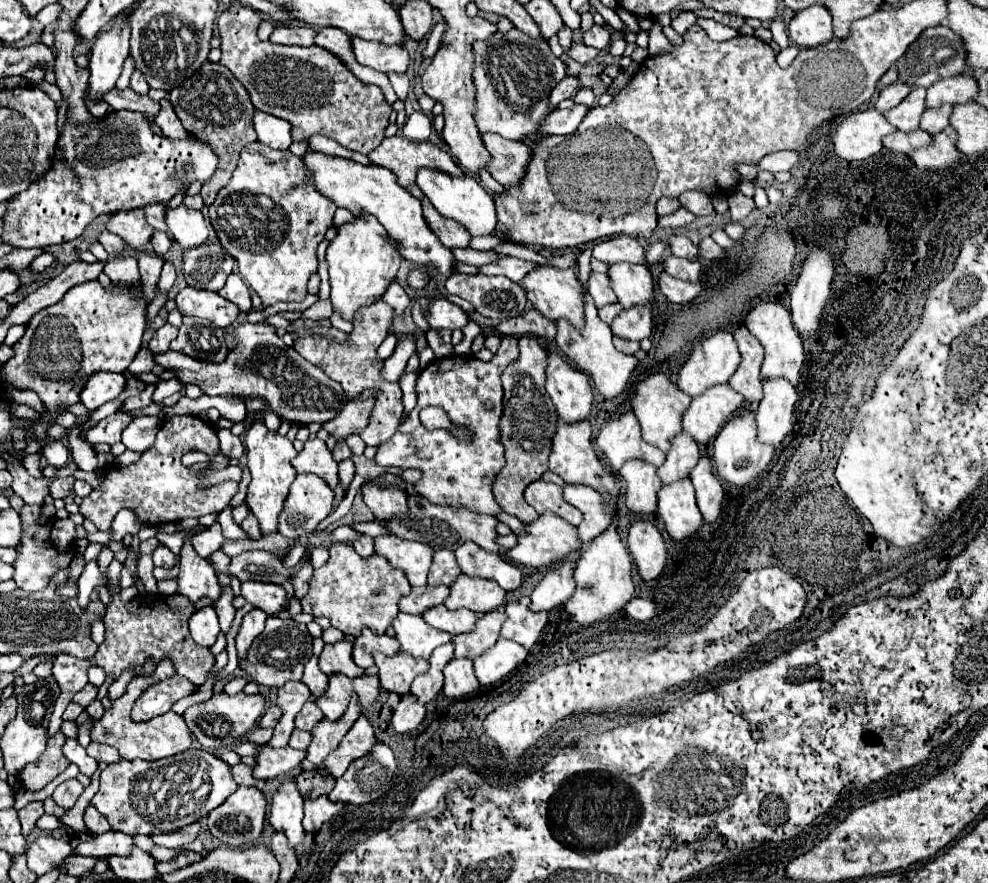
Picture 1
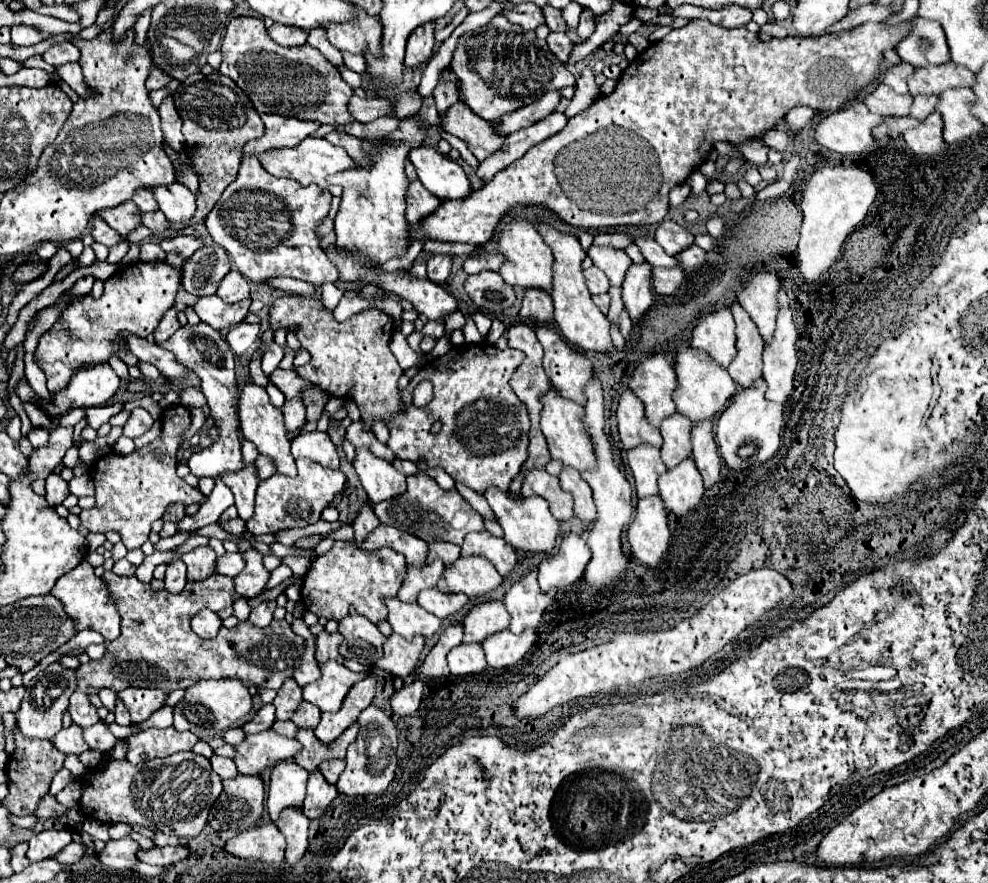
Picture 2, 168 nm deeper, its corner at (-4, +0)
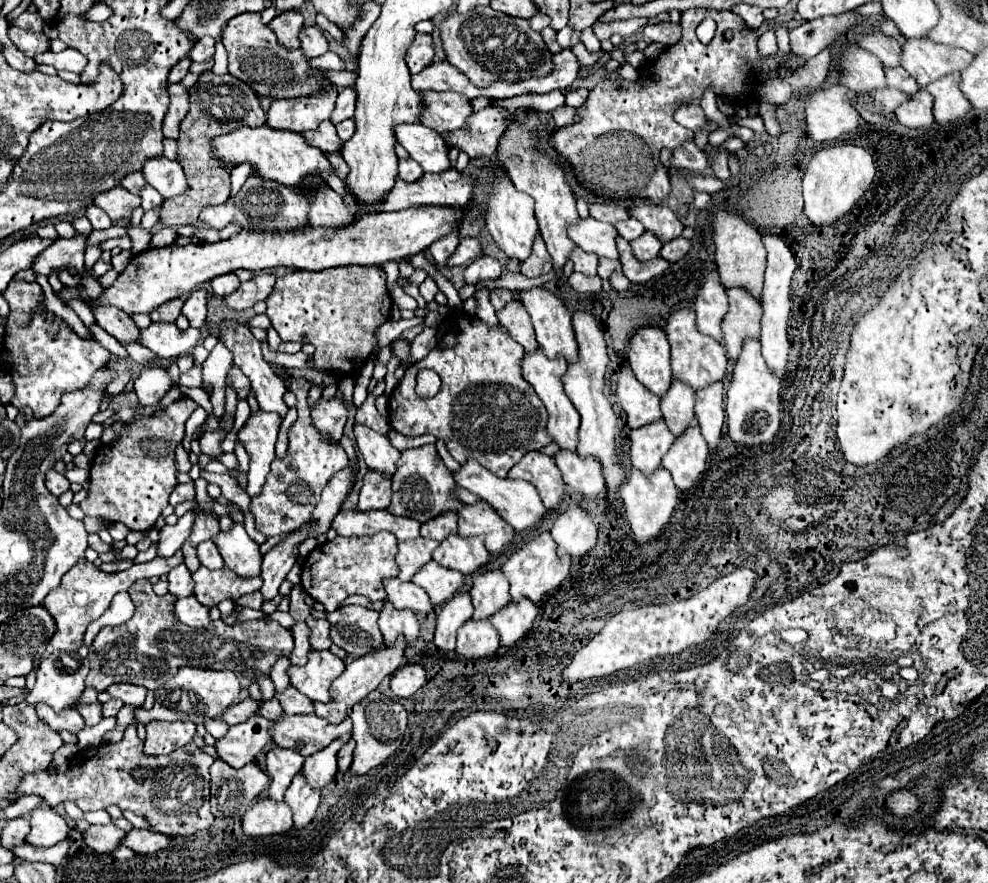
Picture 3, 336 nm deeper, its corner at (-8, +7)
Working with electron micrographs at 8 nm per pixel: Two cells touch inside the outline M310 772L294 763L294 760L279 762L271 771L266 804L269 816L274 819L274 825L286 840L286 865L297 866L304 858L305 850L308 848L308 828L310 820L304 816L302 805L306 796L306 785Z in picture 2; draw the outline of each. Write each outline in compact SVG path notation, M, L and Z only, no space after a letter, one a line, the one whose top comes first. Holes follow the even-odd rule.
M294 760L279 762L271 771L266 804L272 819L279 818L287 808L302 808L310 772L294 763Z
M287 808L274 819L274 825L286 840L286 865L297 866L308 848L310 820L300 808Z

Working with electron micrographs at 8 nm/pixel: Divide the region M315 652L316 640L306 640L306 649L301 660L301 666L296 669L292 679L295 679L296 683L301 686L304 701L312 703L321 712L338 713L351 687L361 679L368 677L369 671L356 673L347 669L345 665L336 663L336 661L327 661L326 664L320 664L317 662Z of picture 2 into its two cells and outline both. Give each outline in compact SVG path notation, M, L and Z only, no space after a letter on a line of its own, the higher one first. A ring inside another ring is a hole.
M306 640L306 649L301 660L301 666L296 669L294 677L292 677L301 688L320 679L320 663L317 662L315 652L316 640Z
M336 661L320 664L320 670L318 681L302 687L303 700L329 713L338 713L351 687L369 674L369 671L356 673Z

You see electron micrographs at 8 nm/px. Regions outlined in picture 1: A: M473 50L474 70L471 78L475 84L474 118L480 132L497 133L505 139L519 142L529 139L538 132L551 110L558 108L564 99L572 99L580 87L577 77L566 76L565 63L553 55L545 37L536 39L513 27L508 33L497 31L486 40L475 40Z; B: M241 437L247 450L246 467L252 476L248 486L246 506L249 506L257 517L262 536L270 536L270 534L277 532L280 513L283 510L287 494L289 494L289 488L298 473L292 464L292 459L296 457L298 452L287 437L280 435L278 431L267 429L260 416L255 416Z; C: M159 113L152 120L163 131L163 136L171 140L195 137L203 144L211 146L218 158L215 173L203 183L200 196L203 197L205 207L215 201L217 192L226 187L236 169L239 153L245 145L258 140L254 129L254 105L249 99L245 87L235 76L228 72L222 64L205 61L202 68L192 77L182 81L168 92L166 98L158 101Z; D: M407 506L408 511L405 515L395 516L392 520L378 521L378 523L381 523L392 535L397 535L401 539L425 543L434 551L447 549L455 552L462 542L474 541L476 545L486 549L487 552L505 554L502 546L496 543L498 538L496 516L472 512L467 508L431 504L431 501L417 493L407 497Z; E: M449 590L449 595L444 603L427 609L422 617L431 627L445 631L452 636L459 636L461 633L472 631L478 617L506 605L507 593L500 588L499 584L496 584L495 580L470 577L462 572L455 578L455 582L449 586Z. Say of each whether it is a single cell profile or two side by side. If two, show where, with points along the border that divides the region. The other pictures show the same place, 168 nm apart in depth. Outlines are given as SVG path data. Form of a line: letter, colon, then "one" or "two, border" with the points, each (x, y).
A: two, border (565, 75), (550, 91), (549, 105), (552, 108)
B: one
C: two, border (167, 97), (182, 127), (189, 135)
D: one
E: two, border (441, 604), (452, 609), (466, 607), (478, 616)

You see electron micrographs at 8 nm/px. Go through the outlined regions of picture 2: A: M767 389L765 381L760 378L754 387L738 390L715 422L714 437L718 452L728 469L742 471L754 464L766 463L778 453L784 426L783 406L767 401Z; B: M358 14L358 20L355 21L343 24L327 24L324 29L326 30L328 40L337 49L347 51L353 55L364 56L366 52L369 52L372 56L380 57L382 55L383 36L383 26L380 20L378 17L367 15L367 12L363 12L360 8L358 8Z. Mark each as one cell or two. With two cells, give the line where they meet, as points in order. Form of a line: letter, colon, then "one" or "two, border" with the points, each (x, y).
A: one
B: one

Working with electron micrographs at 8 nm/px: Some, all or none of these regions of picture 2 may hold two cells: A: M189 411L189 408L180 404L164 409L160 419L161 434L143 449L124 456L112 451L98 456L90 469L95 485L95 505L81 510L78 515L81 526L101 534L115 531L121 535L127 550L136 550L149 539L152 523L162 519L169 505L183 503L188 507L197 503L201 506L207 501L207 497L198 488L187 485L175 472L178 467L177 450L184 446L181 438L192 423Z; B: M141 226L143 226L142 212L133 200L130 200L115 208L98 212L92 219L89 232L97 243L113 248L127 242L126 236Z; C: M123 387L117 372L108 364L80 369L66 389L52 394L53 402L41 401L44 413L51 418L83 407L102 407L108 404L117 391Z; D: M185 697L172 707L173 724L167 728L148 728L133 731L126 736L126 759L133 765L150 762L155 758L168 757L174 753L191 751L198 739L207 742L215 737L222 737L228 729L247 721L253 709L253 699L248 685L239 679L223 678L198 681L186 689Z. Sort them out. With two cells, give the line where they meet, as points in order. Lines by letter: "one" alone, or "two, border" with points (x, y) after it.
A: one
B: two, border (98, 213), (114, 230), (125, 236)
C: one
D: two, border (173, 723), (178, 730), (188, 730), (198, 738)

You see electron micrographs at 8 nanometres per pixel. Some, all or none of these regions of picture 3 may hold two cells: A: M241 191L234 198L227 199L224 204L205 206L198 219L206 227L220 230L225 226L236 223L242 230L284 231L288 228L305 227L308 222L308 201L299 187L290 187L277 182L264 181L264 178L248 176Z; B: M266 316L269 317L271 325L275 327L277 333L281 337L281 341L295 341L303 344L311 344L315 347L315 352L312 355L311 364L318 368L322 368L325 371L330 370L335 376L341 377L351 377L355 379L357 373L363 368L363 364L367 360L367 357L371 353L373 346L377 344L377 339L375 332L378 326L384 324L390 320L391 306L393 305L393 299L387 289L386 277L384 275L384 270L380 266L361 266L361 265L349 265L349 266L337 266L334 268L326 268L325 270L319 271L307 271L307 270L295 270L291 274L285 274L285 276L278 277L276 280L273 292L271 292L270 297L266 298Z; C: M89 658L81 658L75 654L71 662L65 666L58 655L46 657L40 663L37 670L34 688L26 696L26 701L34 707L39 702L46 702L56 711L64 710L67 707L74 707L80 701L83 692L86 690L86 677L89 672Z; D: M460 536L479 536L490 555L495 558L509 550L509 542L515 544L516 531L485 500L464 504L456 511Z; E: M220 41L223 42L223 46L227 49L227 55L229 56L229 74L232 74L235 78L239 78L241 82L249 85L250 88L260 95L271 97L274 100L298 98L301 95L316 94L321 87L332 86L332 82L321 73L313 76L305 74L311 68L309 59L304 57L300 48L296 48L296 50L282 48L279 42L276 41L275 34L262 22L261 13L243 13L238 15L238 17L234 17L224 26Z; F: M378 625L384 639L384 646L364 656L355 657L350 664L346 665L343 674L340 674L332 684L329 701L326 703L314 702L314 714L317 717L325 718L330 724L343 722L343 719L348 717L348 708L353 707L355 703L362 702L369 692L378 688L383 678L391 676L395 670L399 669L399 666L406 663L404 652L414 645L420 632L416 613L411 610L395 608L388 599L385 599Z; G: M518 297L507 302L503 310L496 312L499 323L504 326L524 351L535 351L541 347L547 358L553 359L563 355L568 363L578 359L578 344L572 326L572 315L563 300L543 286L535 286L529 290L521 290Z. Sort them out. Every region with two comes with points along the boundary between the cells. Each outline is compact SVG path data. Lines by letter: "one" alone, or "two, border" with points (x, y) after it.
A: one
B: one
C: one
D: one
E: one
F: two, border (384, 645), (393, 641), (401, 634), (409, 646)
G: two, border (518, 297), (530, 318), (535, 340), (539, 346)

